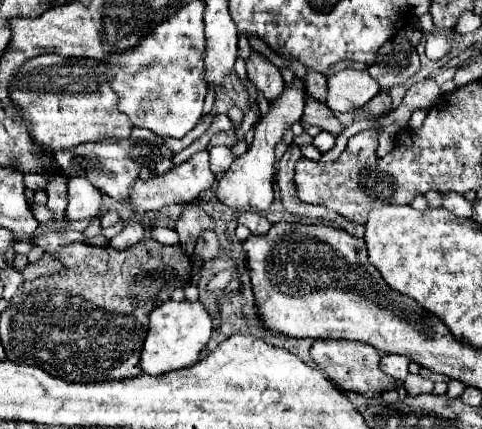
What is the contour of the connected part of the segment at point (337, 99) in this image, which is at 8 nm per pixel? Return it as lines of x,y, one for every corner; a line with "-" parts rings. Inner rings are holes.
343,69
341,73
331,75
327,81
327,105
333,113
359,109
381,91
379,83
367,71
357,69

